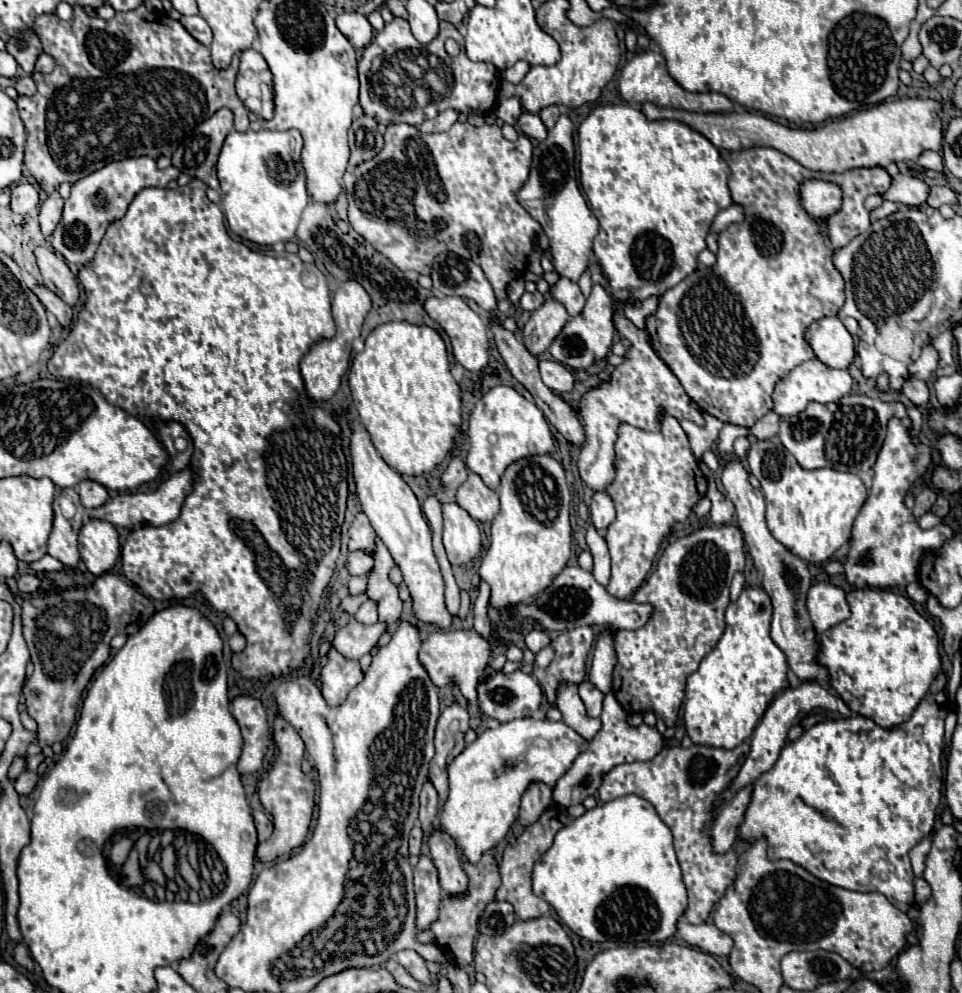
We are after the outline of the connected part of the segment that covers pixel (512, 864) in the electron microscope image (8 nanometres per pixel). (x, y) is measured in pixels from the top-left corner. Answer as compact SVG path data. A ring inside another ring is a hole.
M555 806L555 808L549 808L541 814L541 818L537 822L533 822L531 826L525 828L525 832L517 838L515 844L507 844L505 852L503 852L503 862L499 866L499 874L501 874L501 886L495 894L495 900L505 900L509 902L513 908L515 908L515 916L519 920L531 920L531 918L539 918L543 914L549 912L549 904L535 896L531 892L531 870L533 870L533 864L541 858L541 854L553 844L553 838L555 834L567 826L571 822L571 818L567 816L565 808L563 806Z

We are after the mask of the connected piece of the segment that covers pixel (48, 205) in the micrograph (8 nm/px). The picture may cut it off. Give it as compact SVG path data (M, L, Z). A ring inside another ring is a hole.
M55 192L41 204L39 212L39 224L45 236L51 236L55 232L57 224L61 222L61 214L63 214L63 198Z

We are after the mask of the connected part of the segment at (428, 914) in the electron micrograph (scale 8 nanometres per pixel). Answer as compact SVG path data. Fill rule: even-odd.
M421 856L415 872L415 898L417 898L417 932L427 930L437 920L437 910L443 898L435 864L429 856Z

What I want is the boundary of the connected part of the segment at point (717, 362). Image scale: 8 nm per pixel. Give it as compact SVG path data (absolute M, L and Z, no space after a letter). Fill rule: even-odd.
M767 146L729 152L727 164L731 168L731 197L734 203L743 207L743 222L731 224L723 234L717 236L719 250L711 272L693 272L663 294L657 308L659 314L655 312L647 316L645 330L653 350L673 370L691 400L695 400L705 412L713 414L721 422L751 428L773 408L771 390L775 382L779 382L779 378L783 378L783 374L787 374L799 362L815 358L813 348L805 340L805 330L819 318L837 316L845 302L843 276L831 264L829 252L845 246L869 228L870 214L865 212L863 200L869 194L887 192L891 186L891 176L879 166L853 168L841 174L813 172L803 168L787 154ZM807 178L831 180L843 190L843 206L827 220L825 230L813 222L799 204L799 184ZM739 304L743 306L757 340L743 340L743 314L739 314Z

